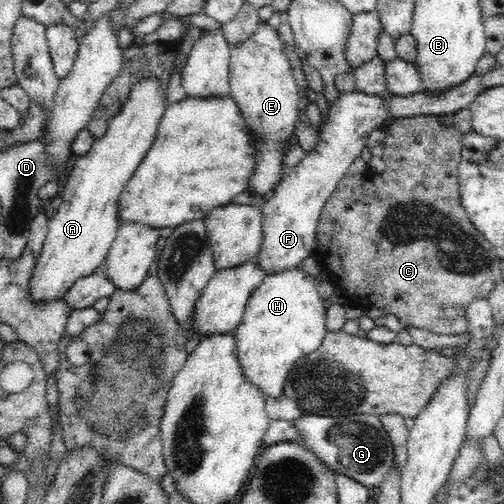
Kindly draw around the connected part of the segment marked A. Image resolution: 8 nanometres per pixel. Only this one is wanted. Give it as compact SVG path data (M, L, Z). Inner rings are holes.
M148 75L131 84L127 99L121 104L121 109L116 116L108 122L106 132L92 143L84 156L74 157L69 164L68 183L62 190L61 205L55 211L53 218L49 220L48 234L44 240L38 264L32 272L30 291L36 301L51 301L63 298L79 276L86 276L102 267L106 255L112 246L117 230L121 225L120 213L118 213L118 200L134 176L140 162L146 158L148 150L152 148L158 134L160 120L164 117L168 102L166 87L160 83L158 77Z

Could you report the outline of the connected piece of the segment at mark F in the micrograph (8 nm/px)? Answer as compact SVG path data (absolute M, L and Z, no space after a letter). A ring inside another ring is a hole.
M352 90L343 93L338 102L330 102L328 117L322 119L317 127L320 141L316 149L290 170L273 194L266 197L265 206L261 207L264 238L257 260L260 267L266 269L266 274L300 265L304 258L312 254L319 214L354 159L362 154L372 130L379 129L393 118L390 114L392 96L390 91L374 95Z

